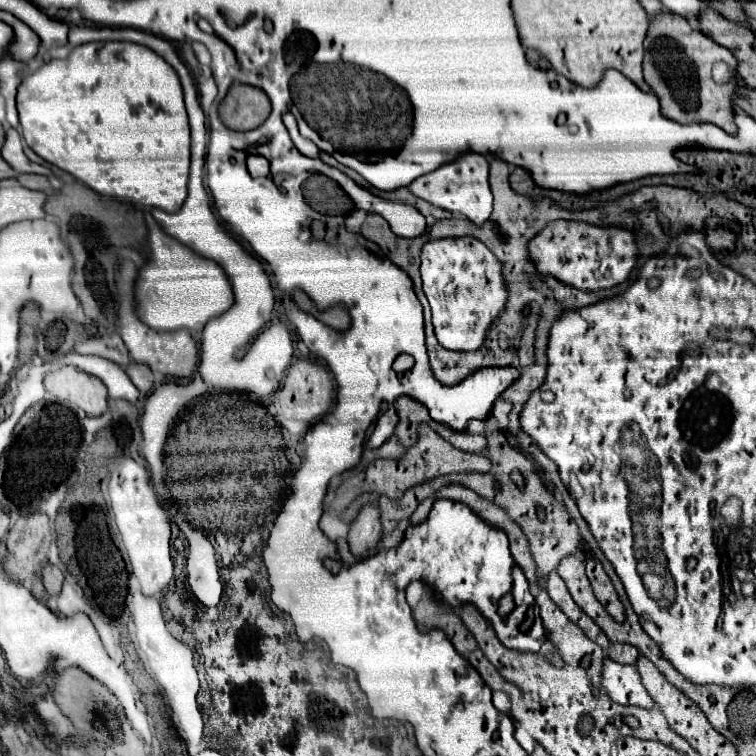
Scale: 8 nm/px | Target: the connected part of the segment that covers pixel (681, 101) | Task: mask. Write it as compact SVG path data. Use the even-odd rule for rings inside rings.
M669 13L651 17L649 33L645 37L643 75L645 83L659 97L663 117L683 125L713 123L727 131L729 135L737 135L737 125L733 121L735 115L733 87L715 83L711 73L713 65L719 61L727 63L733 69L737 67L737 61L729 49L723 49L701 31L695 31L687 19Z

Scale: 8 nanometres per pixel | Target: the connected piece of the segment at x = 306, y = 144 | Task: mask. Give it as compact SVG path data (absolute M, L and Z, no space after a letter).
M297 123L295 125L291 125L291 139L293 139L293 143L295 143L295 147L303 153L303 155L307 155L307 157L317 157L319 155L319 149L317 149L317 145L313 143L313 141L309 141L309 139L305 139L305 137L299 137L299 131L297 131Z

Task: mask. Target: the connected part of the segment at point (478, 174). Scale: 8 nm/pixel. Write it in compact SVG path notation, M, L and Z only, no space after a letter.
M465 153L457 161L447 163L443 167L439 167L437 171L427 173L427 175L419 177L417 181L413 181L411 191L417 197L421 197L441 209L461 213L463 217L471 219L475 225L483 225L491 217L491 211L493 211L493 195L491 195L487 177L489 177L487 159L477 153Z

